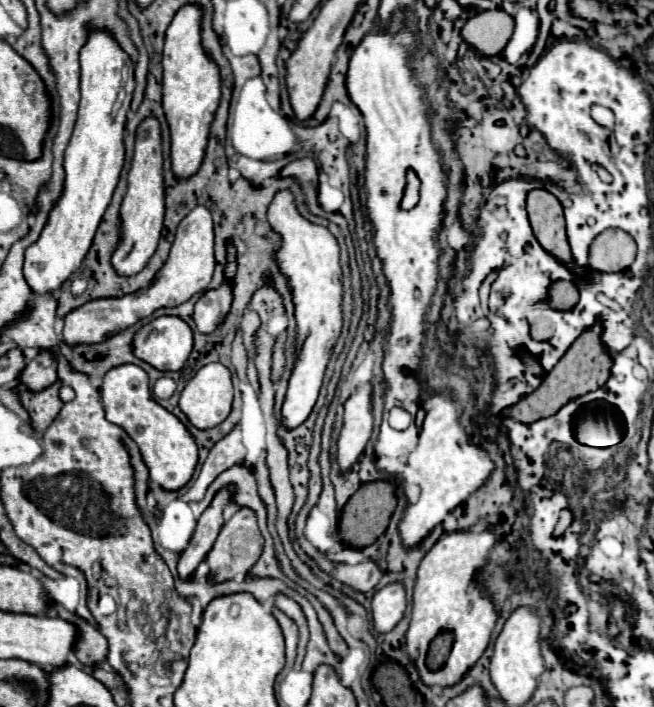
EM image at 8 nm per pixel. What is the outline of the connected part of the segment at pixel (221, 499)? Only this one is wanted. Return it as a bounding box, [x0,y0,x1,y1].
[178,488,232,580]

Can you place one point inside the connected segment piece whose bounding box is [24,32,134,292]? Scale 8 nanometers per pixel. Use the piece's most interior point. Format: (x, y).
(94, 158)

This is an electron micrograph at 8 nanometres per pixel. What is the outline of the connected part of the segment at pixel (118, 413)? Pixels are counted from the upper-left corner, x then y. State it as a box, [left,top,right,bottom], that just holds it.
[102,364,198,492]

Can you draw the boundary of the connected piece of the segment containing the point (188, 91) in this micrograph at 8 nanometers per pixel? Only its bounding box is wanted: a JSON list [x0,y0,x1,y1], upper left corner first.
[162,4,220,180]

